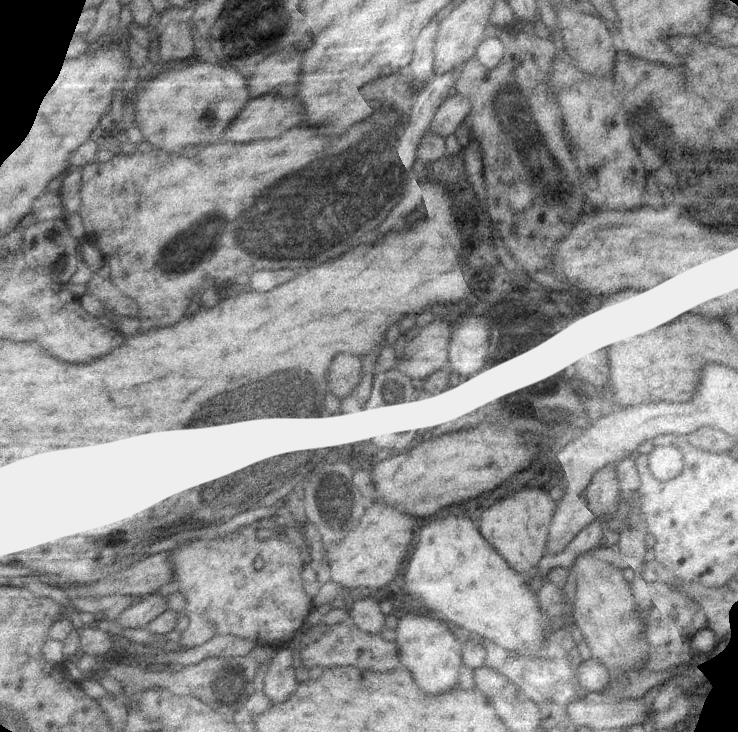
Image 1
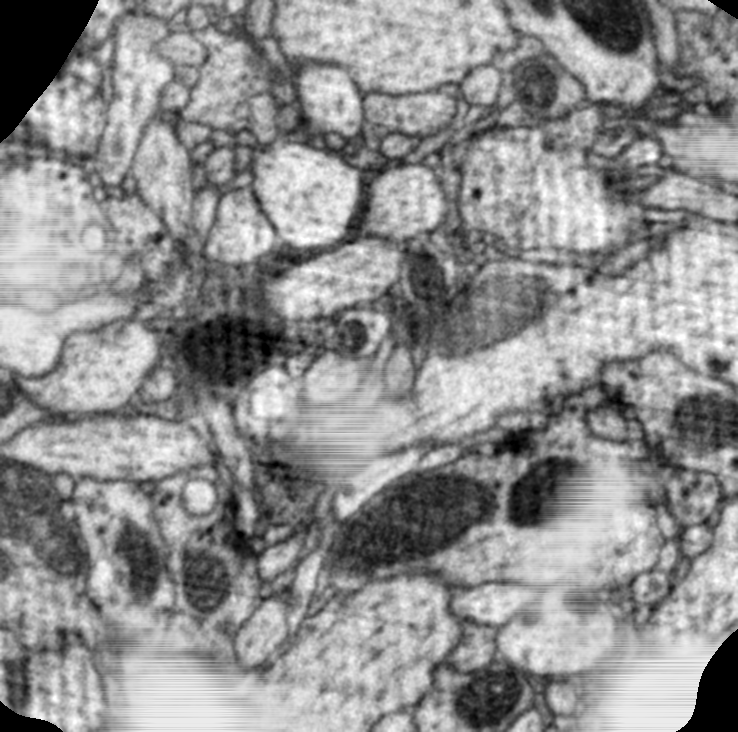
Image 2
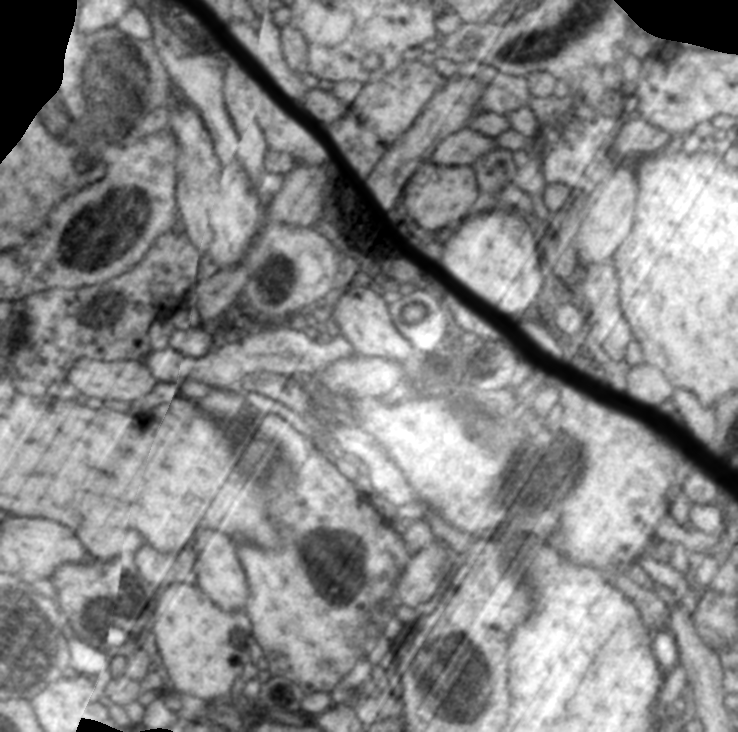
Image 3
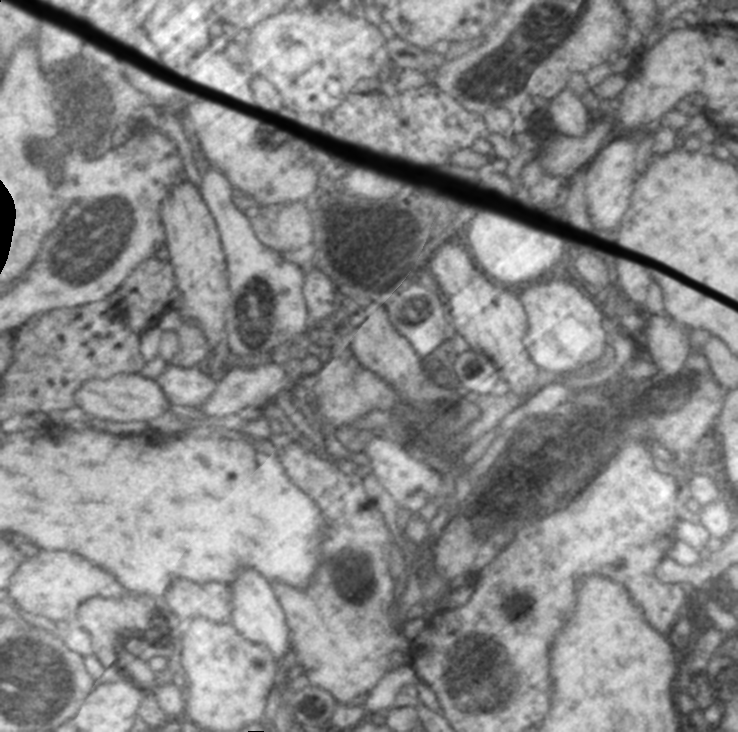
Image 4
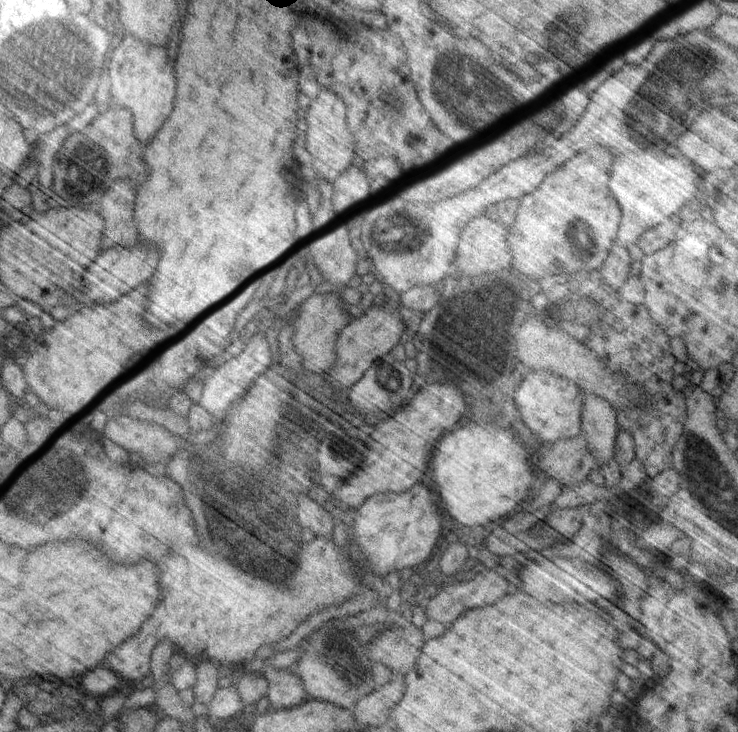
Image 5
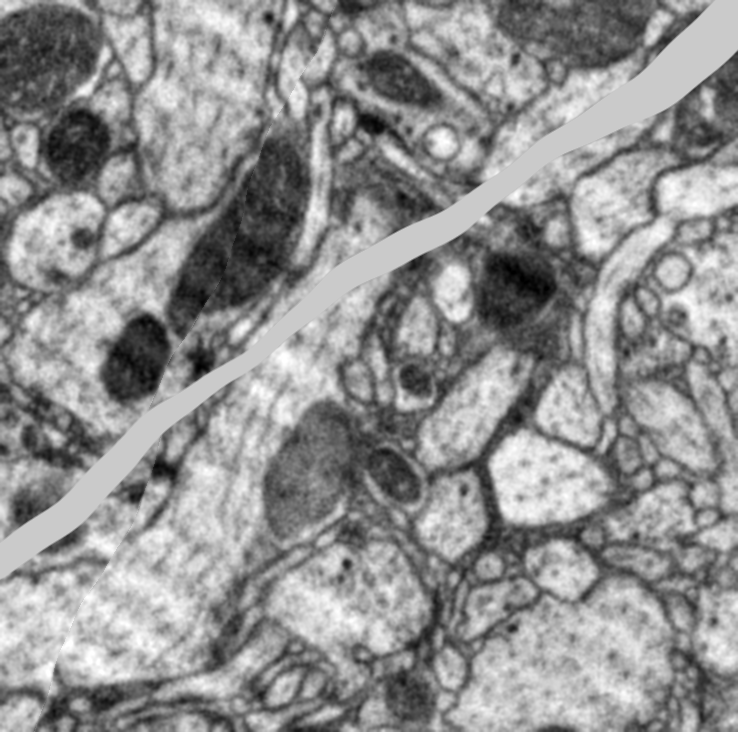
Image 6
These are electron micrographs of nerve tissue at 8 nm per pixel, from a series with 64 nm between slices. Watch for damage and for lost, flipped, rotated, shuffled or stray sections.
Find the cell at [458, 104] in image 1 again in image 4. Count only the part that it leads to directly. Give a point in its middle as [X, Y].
[185, 385]

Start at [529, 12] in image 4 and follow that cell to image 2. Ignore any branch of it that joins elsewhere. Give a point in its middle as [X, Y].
[139, 72]

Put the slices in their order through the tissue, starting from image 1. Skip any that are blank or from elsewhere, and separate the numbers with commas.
1, 6, 2, 3, 5, 4

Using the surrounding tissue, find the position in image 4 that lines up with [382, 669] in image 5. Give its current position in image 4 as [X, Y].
[692, 352]

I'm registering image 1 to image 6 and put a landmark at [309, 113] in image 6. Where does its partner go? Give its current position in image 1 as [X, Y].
[419, 99]

